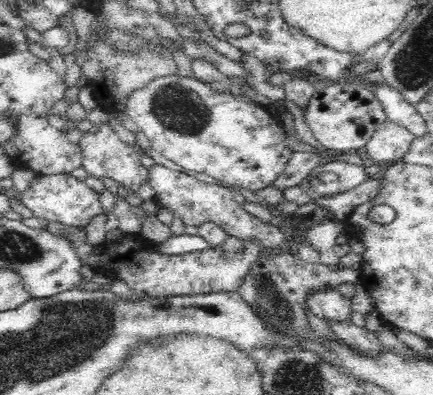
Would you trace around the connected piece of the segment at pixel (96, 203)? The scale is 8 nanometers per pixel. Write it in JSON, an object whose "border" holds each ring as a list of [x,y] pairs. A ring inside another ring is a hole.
{"border":[[[68,173],[37,175],[30,187],[23,192],[21,202],[34,214],[35,218],[74,228],[86,228],[93,217],[104,213],[100,204],[100,194]]]}

